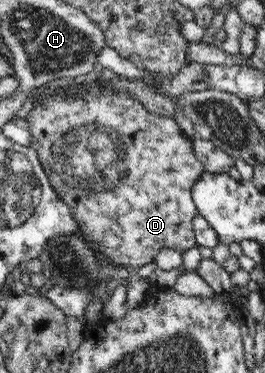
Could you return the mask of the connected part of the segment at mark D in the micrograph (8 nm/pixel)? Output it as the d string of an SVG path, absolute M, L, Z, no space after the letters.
M99 80L94 82L93 85L83 84L83 87L92 88L84 91L81 95L76 96L76 98L60 94L50 97L44 96L30 110L23 124L29 129L32 137L30 146L38 153L38 159L40 159L40 163L44 167L44 173L50 179L50 185L54 187L56 193L62 194L64 202L72 209L72 215L74 215L74 219L80 225L81 237L87 242L87 246L92 245L98 251L102 249L104 255L106 255L106 259L110 261L112 266L126 265L132 267L141 267L154 262L156 254L162 248L174 249L183 253L186 252L186 249L196 246L192 228L193 218L199 214L199 210L193 201L191 190L194 181L206 170L205 166L196 158L191 143L192 139L182 133L182 130L180 130L172 117L156 116L148 112L131 94L117 92L117 90L113 90L112 93L112 91L100 89L100 87L106 87L106 84L99 82Z

